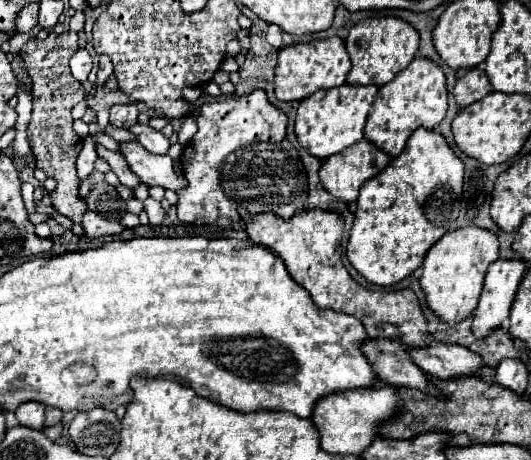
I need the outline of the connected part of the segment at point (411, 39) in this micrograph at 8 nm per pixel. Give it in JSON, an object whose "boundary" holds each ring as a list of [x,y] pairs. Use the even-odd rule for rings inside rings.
{"boundary":[[[382,16],[382,18],[366,18],[360,20],[350,28],[350,34],[346,38],[346,48],[352,60],[352,70],[346,76],[346,82],[350,84],[376,84],[384,86],[390,82],[402,68],[410,64],[410,60],[416,56],[420,36],[412,24],[408,24],[402,18],[394,16]]]}

